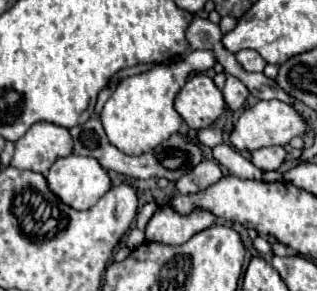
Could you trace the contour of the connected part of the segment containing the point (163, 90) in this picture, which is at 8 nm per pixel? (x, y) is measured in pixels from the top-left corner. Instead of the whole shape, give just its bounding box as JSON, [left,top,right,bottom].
[100,51,216,155]

